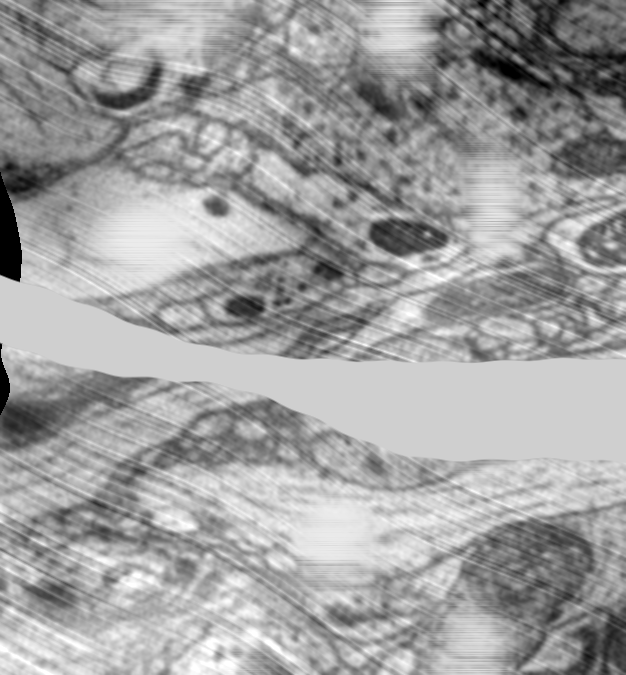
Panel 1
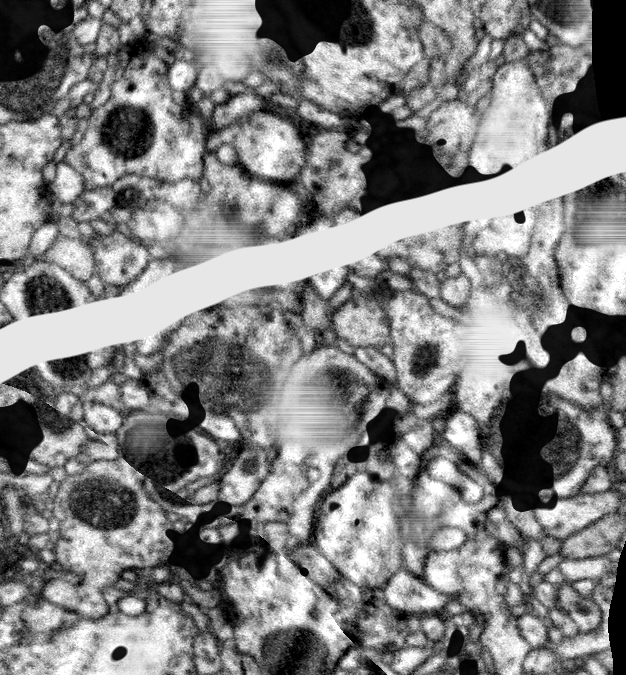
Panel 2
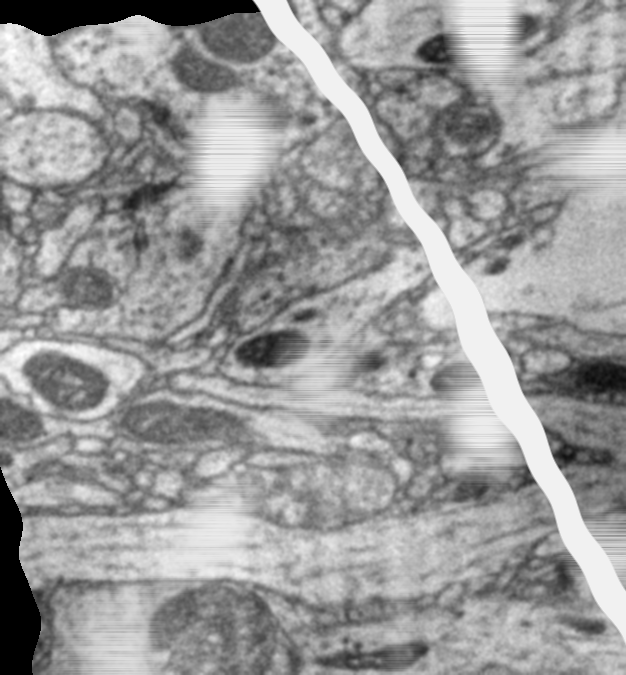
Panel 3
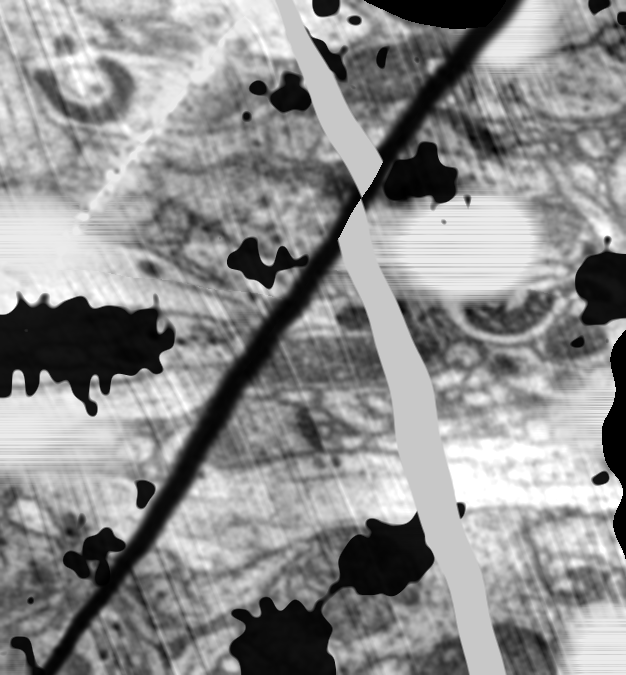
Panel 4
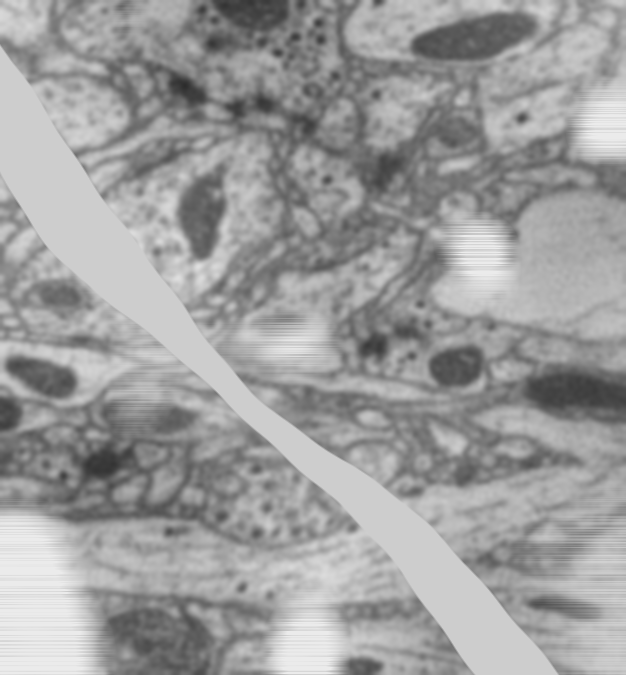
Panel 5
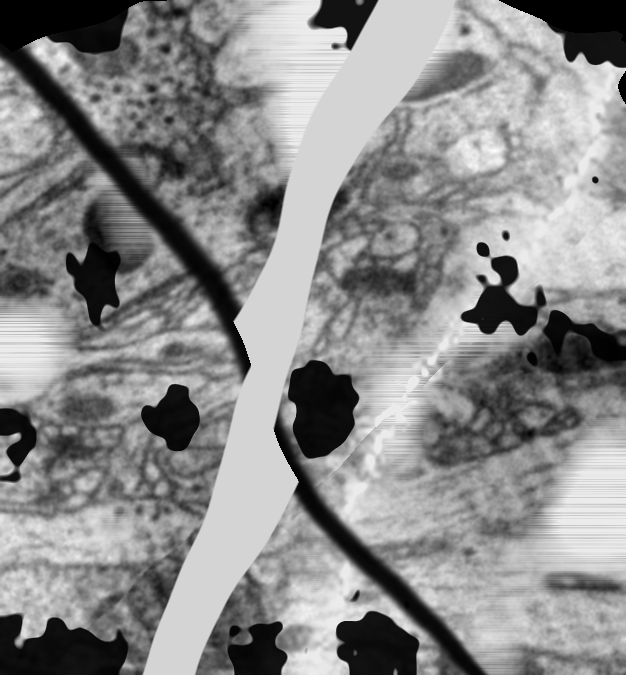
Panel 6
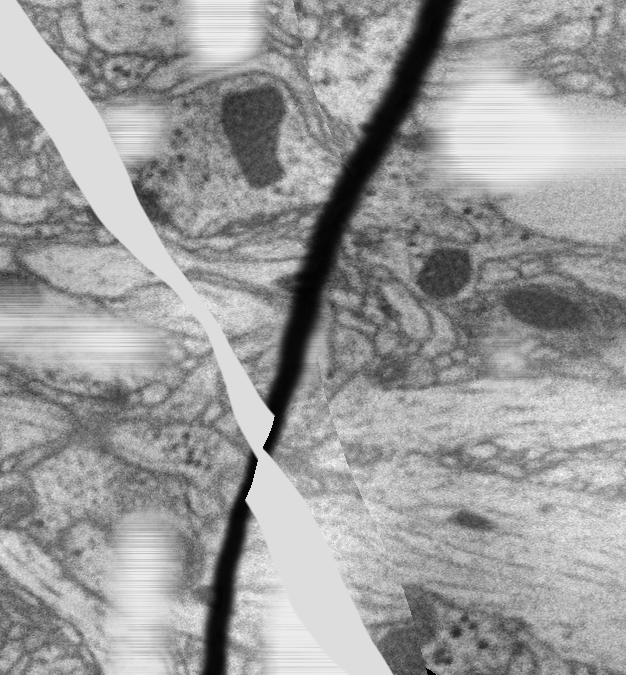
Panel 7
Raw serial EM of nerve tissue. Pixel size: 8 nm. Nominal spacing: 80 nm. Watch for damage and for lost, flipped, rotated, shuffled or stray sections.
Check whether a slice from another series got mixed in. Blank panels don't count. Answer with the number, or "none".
2

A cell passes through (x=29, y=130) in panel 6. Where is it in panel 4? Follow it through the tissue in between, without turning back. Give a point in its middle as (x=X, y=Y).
(x=578, y=85)

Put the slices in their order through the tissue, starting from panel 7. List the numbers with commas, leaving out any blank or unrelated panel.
7, 6, 5, 3, 1, 4

